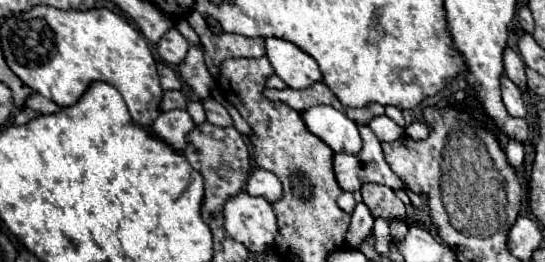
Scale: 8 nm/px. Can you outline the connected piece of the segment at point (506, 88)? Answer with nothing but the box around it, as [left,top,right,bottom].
[501,74,525,118]

